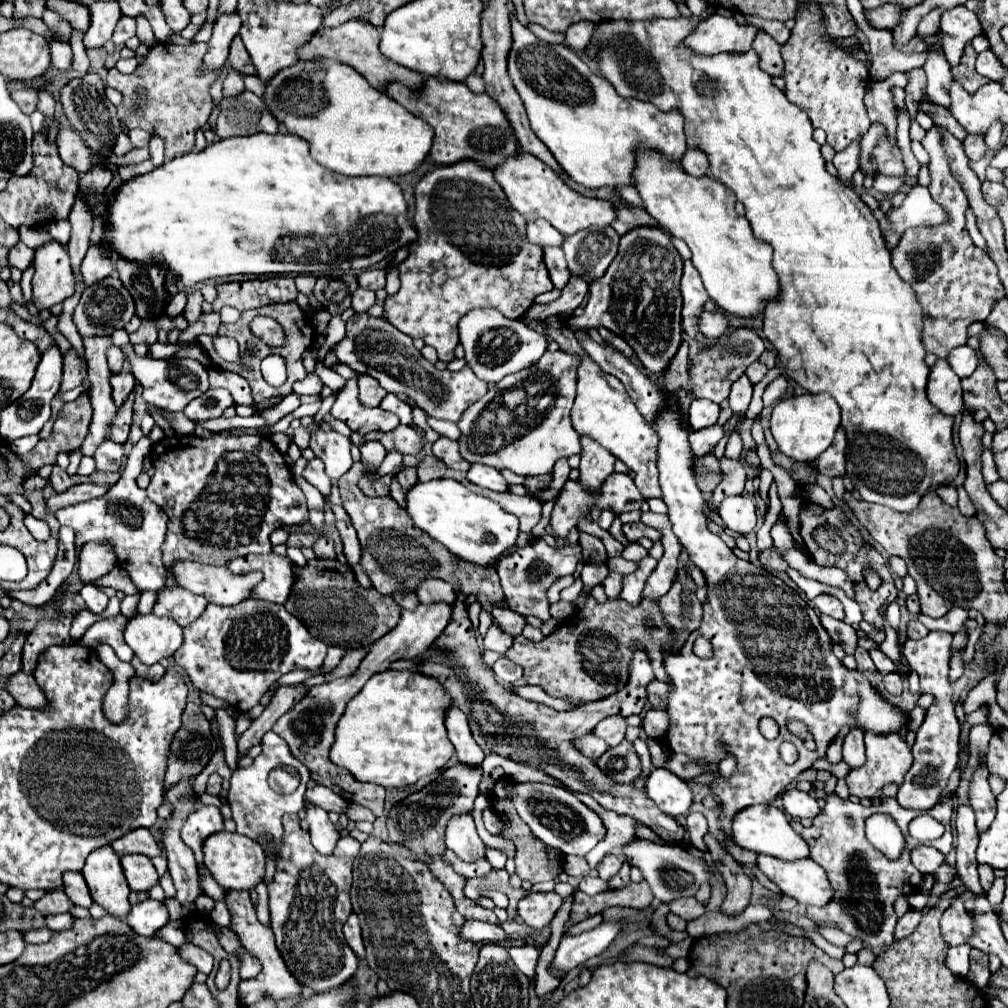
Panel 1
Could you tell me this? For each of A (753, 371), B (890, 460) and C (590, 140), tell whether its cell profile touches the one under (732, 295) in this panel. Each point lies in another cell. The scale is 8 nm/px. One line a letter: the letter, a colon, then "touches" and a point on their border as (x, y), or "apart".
A: apart
B: touches (771, 260)
C: touches (655, 151)

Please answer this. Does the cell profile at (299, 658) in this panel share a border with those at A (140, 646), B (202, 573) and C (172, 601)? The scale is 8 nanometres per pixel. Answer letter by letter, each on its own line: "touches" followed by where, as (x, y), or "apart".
A: touches (181, 642)
B: touches (228, 605)
C: touches (196, 617)

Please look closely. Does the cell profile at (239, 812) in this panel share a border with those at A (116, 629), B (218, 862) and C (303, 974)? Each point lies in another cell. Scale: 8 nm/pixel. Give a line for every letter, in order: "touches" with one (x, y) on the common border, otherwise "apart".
A: apart
B: touches (251, 839)
C: touches (283, 833)

